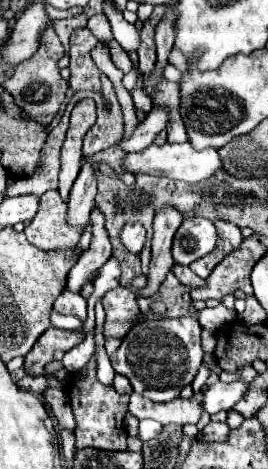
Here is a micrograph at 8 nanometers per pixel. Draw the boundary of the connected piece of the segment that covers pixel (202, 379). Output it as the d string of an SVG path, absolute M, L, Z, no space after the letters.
M202 363L201 367L199 368L198 374L196 375L196 378L194 379L195 381L192 382L194 393L200 392L200 390L202 390L202 386L205 386L207 379L211 373L212 371L209 370L204 363Z

